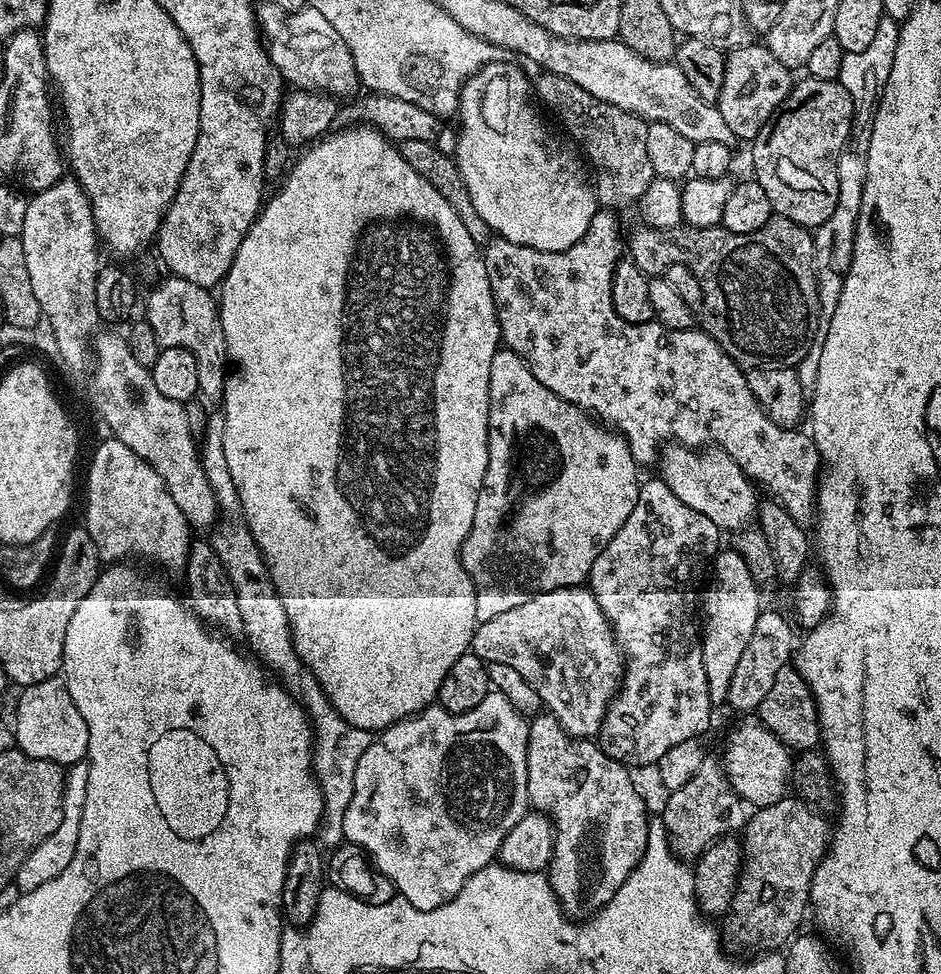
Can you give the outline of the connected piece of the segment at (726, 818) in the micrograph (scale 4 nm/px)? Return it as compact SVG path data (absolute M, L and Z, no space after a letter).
M704 759L698 774L694 774L686 786L668 792L666 798L662 817L664 831L668 833L673 852L685 862L695 861L715 840L739 833L750 815L750 806L730 786L719 759Z

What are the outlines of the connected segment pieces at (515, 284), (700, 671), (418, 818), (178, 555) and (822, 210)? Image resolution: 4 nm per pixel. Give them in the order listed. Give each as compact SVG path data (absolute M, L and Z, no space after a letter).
M598 210L584 237L578 242L574 242L574 246L561 252L543 252L534 250L530 246L518 246L501 236L489 239L488 243L483 245L486 274L490 278L490 290L494 294L494 306L500 323L500 339L503 347L523 358L528 363L528 369L532 371L534 378L538 378L538 382L542 382L542 386L546 386L546 390L550 390L554 394L558 394L558 398L578 406L599 421L601 425L619 432L630 446L630 454L636 459L637 465L655 465L661 447L669 442L685 444L686 447L697 450L703 449L705 446L718 447L726 454L730 454L730 458L734 458L734 462L738 462L738 466L748 475L753 485L759 486L761 489L764 487L772 495L769 497L788 511L790 518L794 518L801 526L807 525L807 520L809 523L816 511L816 489L822 475L822 461L811 435L807 431L800 432L801 430L796 428L780 428L774 422L770 422L770 418L764 413L762 406L758 406L754 394L750 394L745 369L728 356L722 350L722 346L718 346L718 342L714 342L714 338L707 332L703 330L671 332L668 328L663 328L661 324L655 322L628 324L622 318L618 318L618 314L614 310L610 286L614 278L616 263L625 255L626 240L623 235L620 237L620 224L616 221L616 216L615 211Z
M659 478L645 479L640 485L638 502L634 506L634 510L630 510L630 518L626 518L622 530L618 530L618 534L614 534L614 538L610 538L610 542L604 547L602 554L598 554L592 567L592 573L588 575L587 587L594 594L598 606L602 606L602 614L606 614L612 627L612 633L616 635L618 646L624 653L624 682L606 710L604 720L600 723L598 737L600 749L619 764L631 766L633 769L644 768L647 764L659 765L662 754L666 754L666 750L670 750L670 746L678 746L678 742L703 737L703 732L707 730L708 723L712 720L714 705L710 698L710 690L706 687L706 666L702 662L702 646L700 645L702 636L698 631L698 592L696 596L696 587L699 586L703 576L705 579L710 565L715 561L716 553L721 551L720 536L722 537L721 528L714 526L714 522L710 522L710 518L706 518L706 514L698 514L698 510L690 510L690 506L686 506L686 502L680 501L678 494L674 494L674 490L670 490L670 486L666 486L663 480Z
M494 690L488 691L486 698L474 706L474 710L466 710L462 714L447 712L439 706L429 706L415 716L408 716L397 724L390 725L373 739L370 746L366 746L366 754L358 758L358 770L354 770L354 794L350 798L350 806L346 806L344 819L344 840L349 844L356 844L368 853L372 867L378 869L390 883L393 889L410 906L418 910L434 910L446 902L450 902L462 890L464 882L478 874L488 864L499 857L502 838L518 826L518 822L528 811L528 771L526 770L526 746L528 745L529 721L514 706L510 706L506 694L498 694Z
M107 438L96 448L92 456L92 465L88 468L88 509L84 512L83 527L88 529L90 538L94 538L94 546L101 561L124 562L128 556L145 556L164 568L183 569L188 561L188 547L192 545L193 537L188 536L190 525L188 519L178 510L174 498L170 498L170 490L166 490L166 482L162 482L162 474L154 470L130 446L121 440Z
M813 76L803 79L797 79L793 83L790 94L778 106L778 110L774 110L774 114L766 122L766 126L762 126L762 130L755 140L751 141L750 148L752 148L752 168L756 171L753 172L754 179L762 186L762 190L766 190L766 198L770 198L773 213L782 218L790 218L790 222L794 222L798 226L814 230L818 226L822 226L822 222L826 222L826 218L830 218L830 214L834 214L834 205L838 202L838 158L848 145L848 135L852 129L852 103L850 94L846 94L846 90L840 85L839 80L819 80Z

